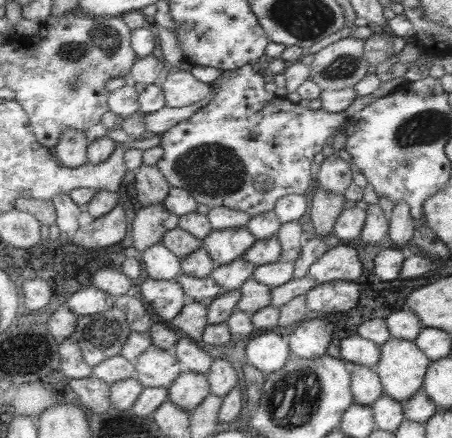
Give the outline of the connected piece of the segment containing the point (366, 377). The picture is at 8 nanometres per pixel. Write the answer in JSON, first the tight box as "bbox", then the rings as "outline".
{"bbox":[344,361,384,406],"outline":[[[349,361],[344,362],[350,374],[351,396],[359,405],[370,406],[377,397],[384,393],[379,377],[373,368],[362,367]]]}

